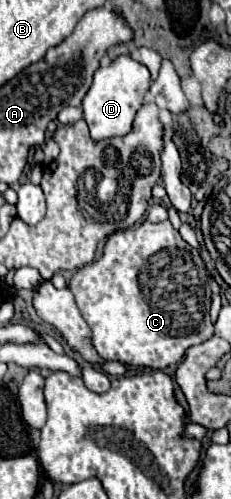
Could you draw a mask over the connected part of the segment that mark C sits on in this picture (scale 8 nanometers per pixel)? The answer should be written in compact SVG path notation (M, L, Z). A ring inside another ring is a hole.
M143 221L141 225L111 233L101 259L73 273L69 289L73 291L77 307L91 329L91 345L105 361L119 361L131 367L165 369L169 365L177 365L189 347L207 341L215 331L209 319L211 287L205 263L199 251L181 239L171 221Z

